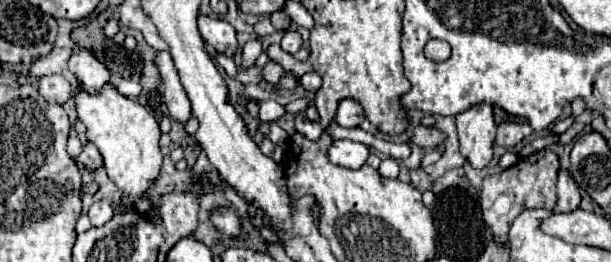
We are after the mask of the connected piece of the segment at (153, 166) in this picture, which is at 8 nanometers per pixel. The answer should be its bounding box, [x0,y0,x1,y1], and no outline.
[74,84,162,224]

